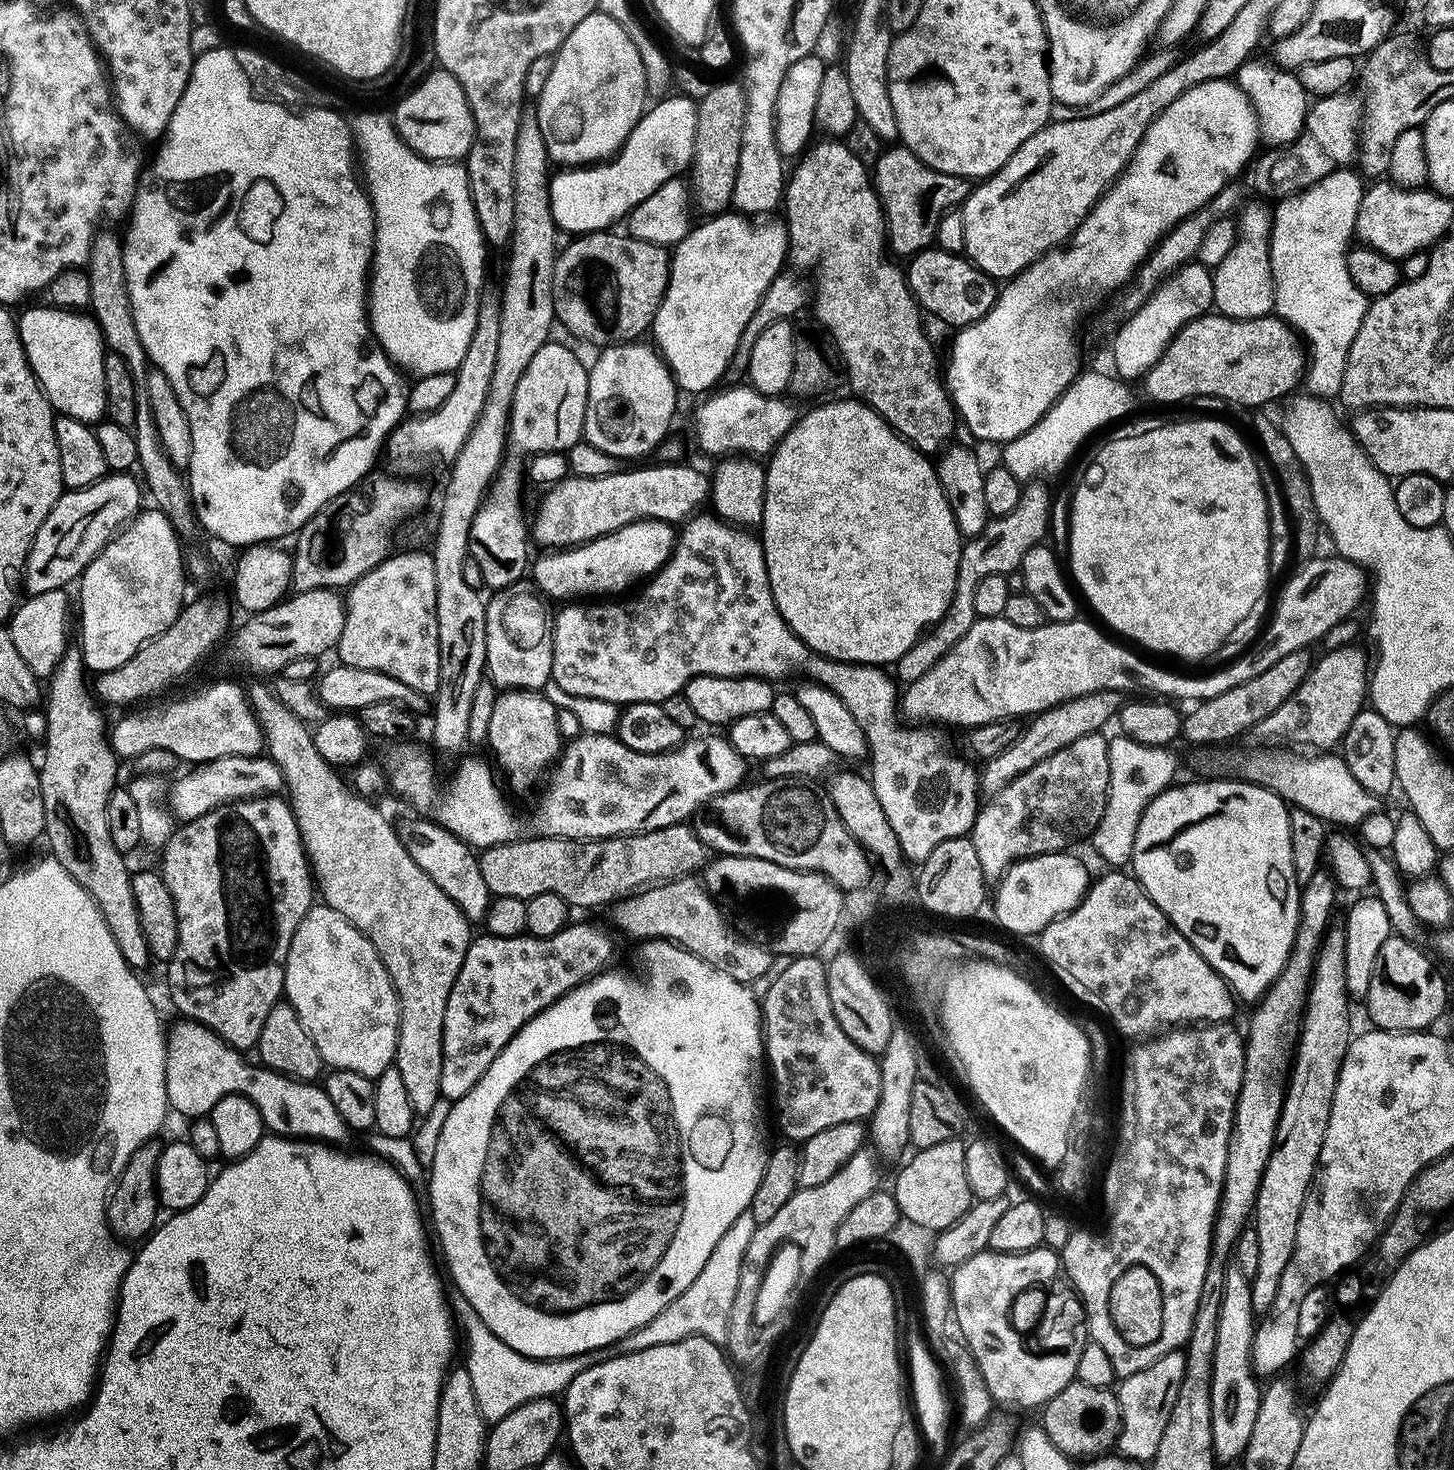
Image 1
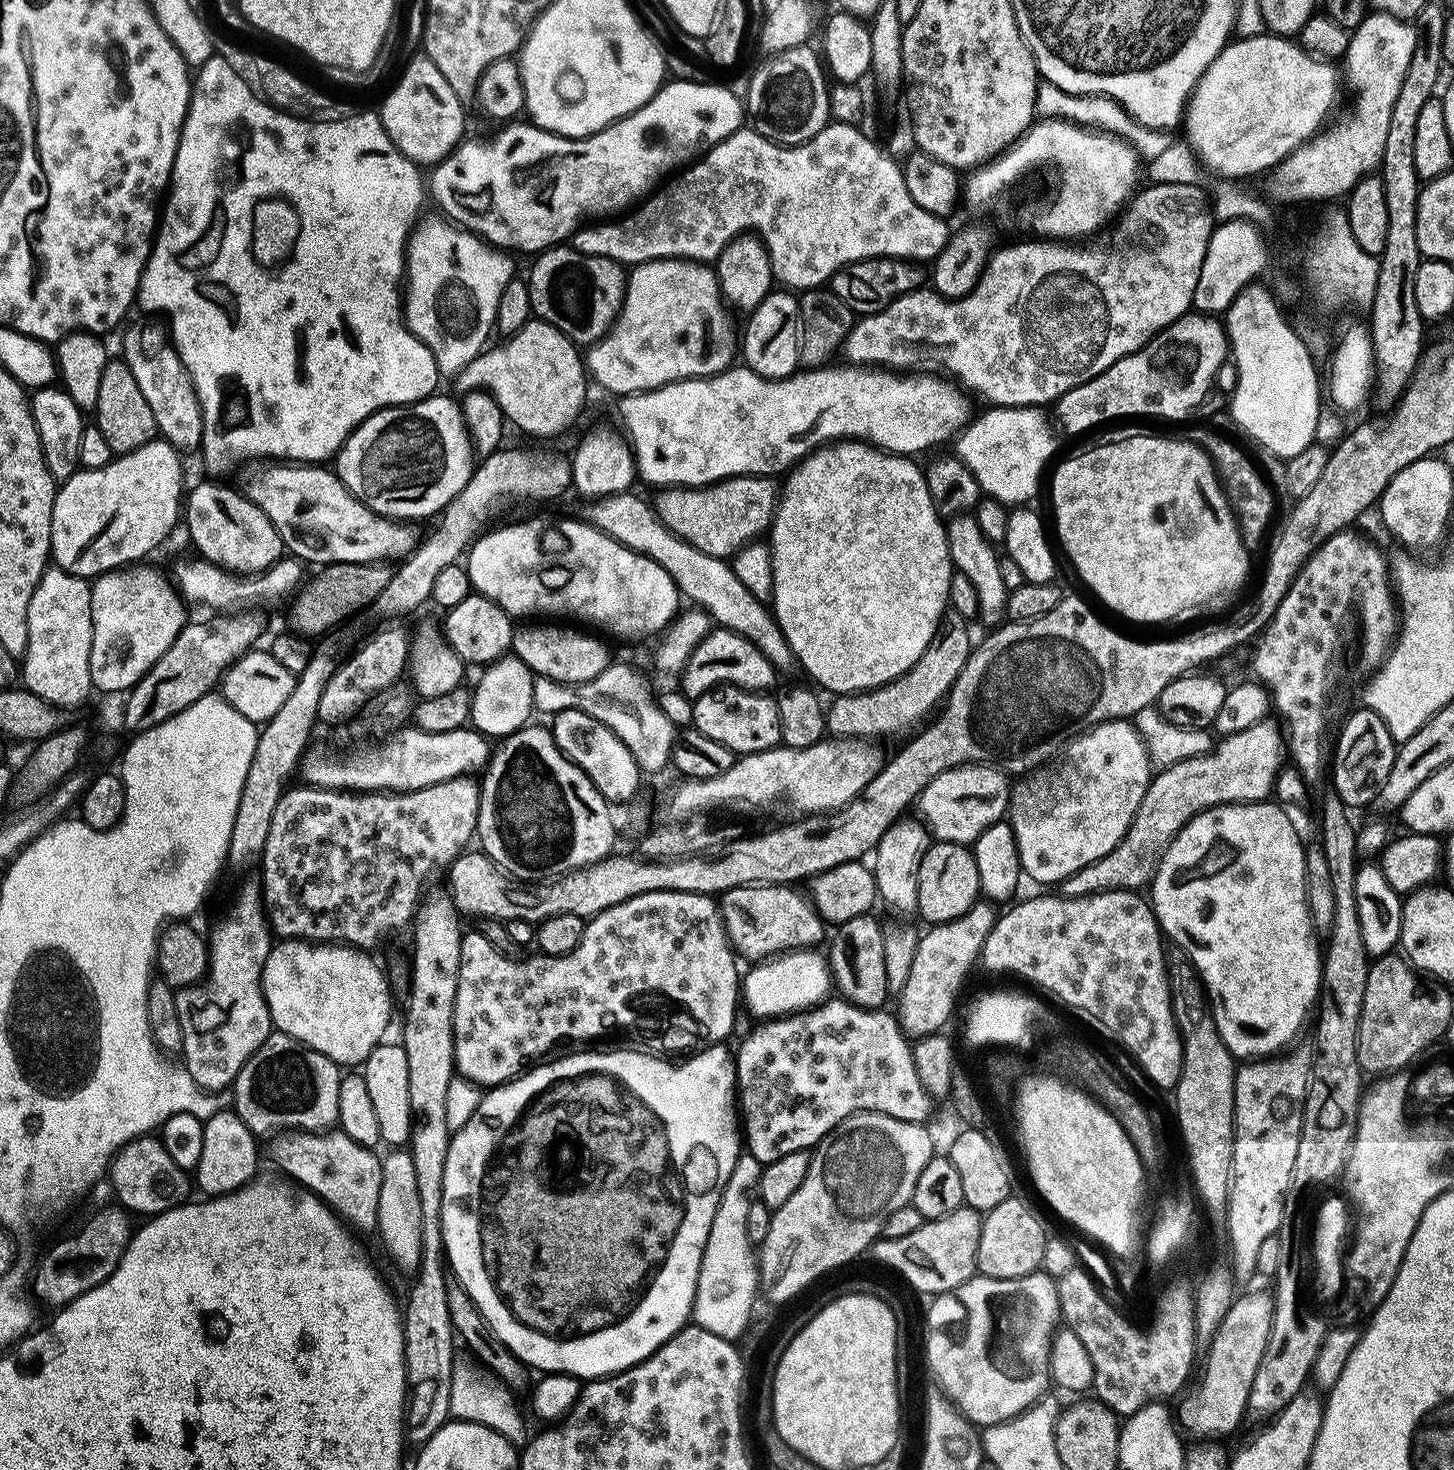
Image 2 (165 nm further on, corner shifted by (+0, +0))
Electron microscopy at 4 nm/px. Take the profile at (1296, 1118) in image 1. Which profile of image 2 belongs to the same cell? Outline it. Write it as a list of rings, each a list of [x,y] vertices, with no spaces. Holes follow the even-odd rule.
[[[1271,1293],[1248,1294],[1241,1298],[1233,1303],[1208,1350],[1206,1372],[1198,1384],[1198,1391],[1189,1389],[1176,1410],[1181,1429],[1198,1437],[1198,1440],[1224,1440],[1248,1416],[1250,1393],[1272,1333],[1275,1299]]]

